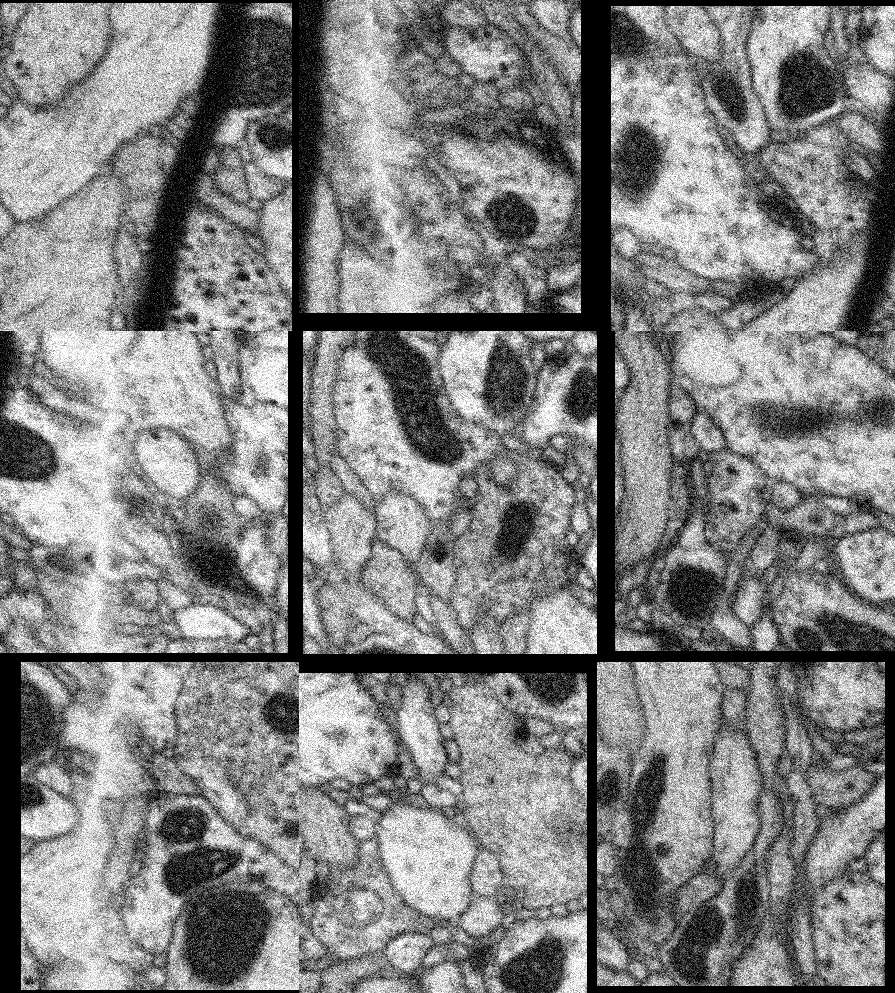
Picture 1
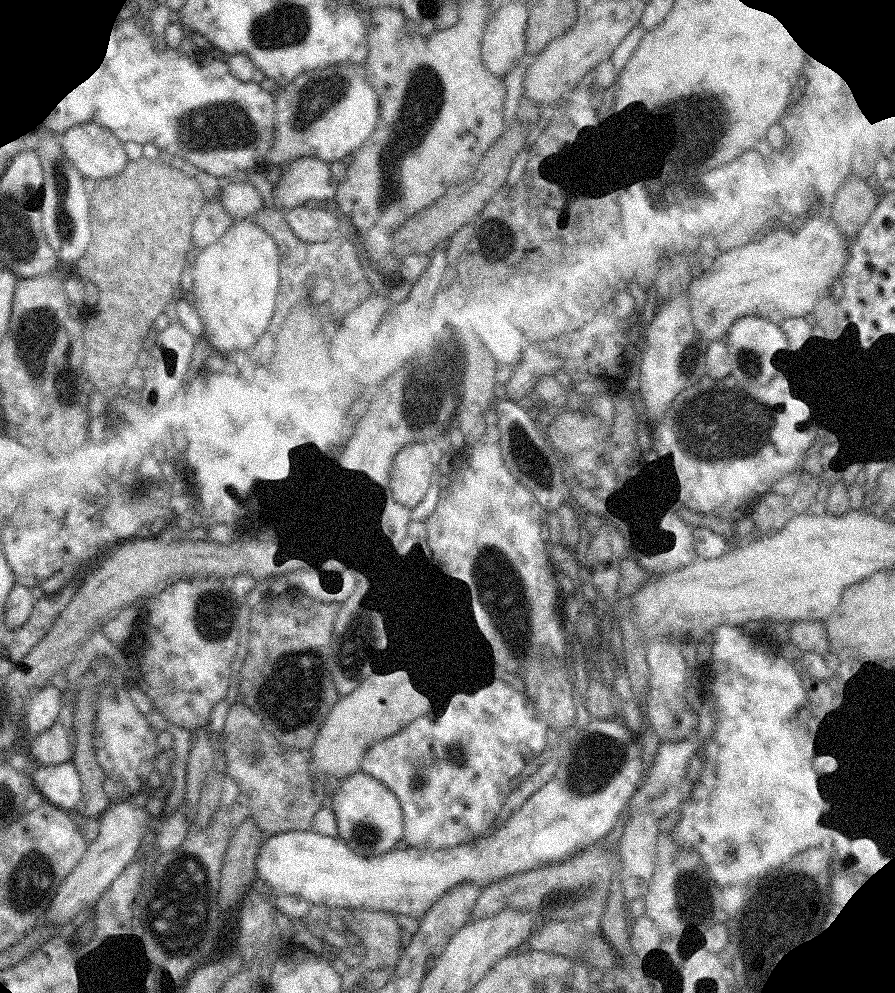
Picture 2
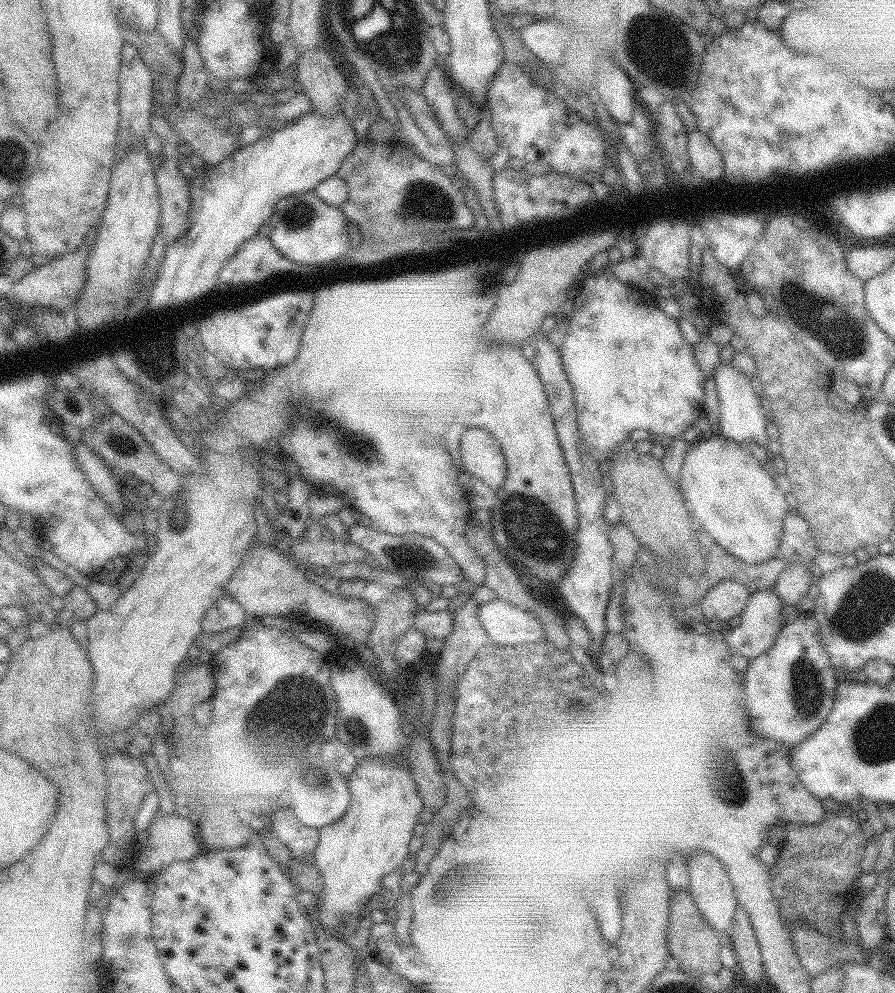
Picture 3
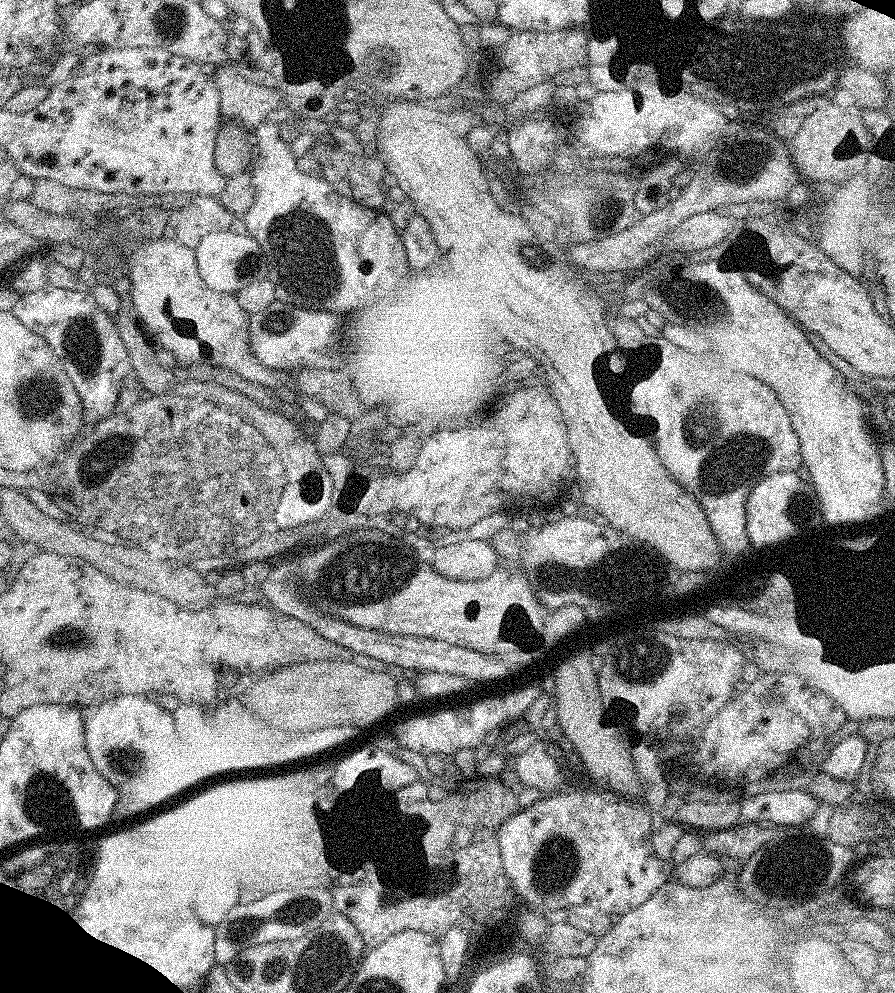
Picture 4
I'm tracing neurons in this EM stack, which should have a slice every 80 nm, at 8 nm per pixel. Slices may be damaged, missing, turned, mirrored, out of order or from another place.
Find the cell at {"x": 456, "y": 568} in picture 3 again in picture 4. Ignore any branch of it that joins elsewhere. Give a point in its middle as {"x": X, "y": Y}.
{"x": 402, "y": 450}

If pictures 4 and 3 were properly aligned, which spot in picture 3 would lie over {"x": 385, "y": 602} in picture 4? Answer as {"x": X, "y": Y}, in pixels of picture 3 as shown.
{"x": 552, "y": 505}

